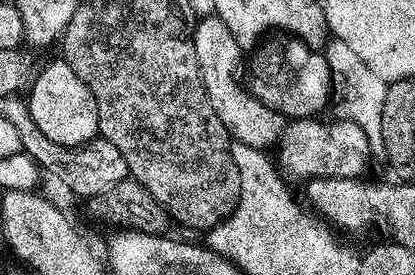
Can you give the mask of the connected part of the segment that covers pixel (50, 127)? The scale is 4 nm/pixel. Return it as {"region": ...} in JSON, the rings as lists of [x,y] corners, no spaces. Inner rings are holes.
{"region":[[[56,58],[53,64],[48,64],[40,73],[35,73],[30,87],[27,89],[26,103],[30,110],[30,118],[34,118],[34,126],[50,138],[50,142],[58,142],[58,146],[78,148],[81,144],[89,144],[98,136],[98,106],[94,102],[94,94],[70,70],[68,63],[62,58]]]}

